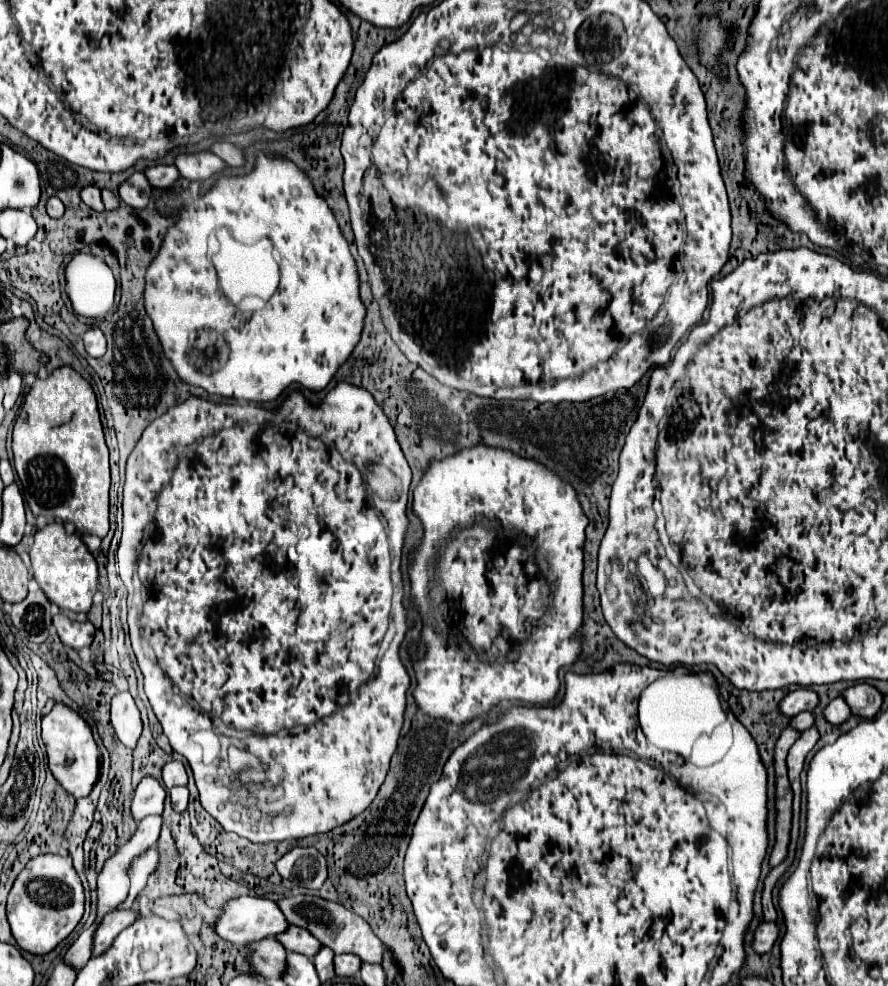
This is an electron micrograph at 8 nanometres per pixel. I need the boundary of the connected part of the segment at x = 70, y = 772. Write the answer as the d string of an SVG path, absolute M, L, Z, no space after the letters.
M55 704L49 714L43 716L43 742L49 758L49 768L55 780L73 796L87 796L99 776L99 746L93 740L93 732L81 714L65 704Z

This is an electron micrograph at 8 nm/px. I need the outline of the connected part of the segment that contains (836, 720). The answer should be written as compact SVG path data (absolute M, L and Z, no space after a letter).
M835 698L827 704L827 708L823 710L823 718L829 722L829 724L835 724L839 726L841 722L845 722L849 718L849 706L845 704L843 698Z

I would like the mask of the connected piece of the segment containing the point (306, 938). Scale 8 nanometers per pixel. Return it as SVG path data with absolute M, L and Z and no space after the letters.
M289 926L287 932L281 932L275 938L285 946L287 952L299 952L307 958L313 958L321 946L319 940L311 932L307 932L305 928L299 928L299 926Z

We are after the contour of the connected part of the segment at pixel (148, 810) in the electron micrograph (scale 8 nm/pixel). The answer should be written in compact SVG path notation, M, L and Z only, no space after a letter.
M143 778L135 790L131 814L133 820L139 822L143 816L161 816L163 814L163 802L165 802L165 790L155 778Z

